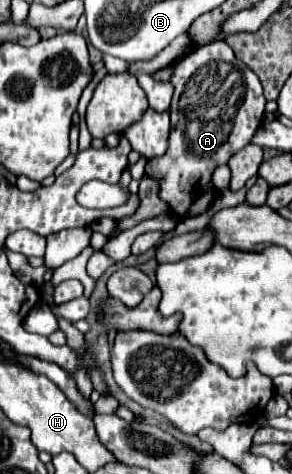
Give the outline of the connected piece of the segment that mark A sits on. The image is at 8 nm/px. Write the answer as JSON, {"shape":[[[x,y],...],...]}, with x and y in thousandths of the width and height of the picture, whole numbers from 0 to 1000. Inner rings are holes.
{"shape":[[[760,86],[719,91],[664,108],[664,116],[637,120],[596,146],[582,175],[596,179],[596,205],[582,226],[582,310],[568,327],[514,335],[514,348],[568,344],[568,386],[555,382],[548,411],[582,432],[582,445],[610,458],[671,458],[699,449],[740,416],[740,399],[719,382],[726,361],[747,348],[781,344],[788,327],[801,327],[863,297],[904,247],[911,213],[877,154],[856,141],[842,141],[822,124],[808,124],[801,108]],[[705,234],[719,234],[712,247]]]}

